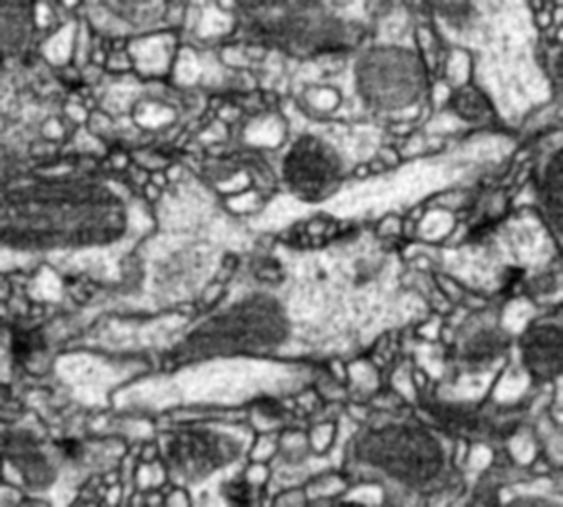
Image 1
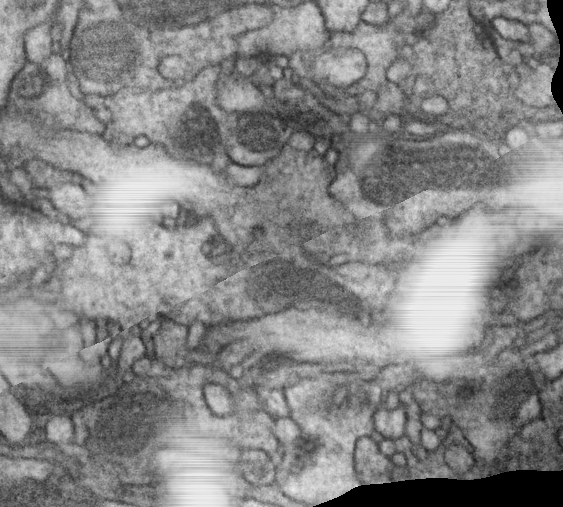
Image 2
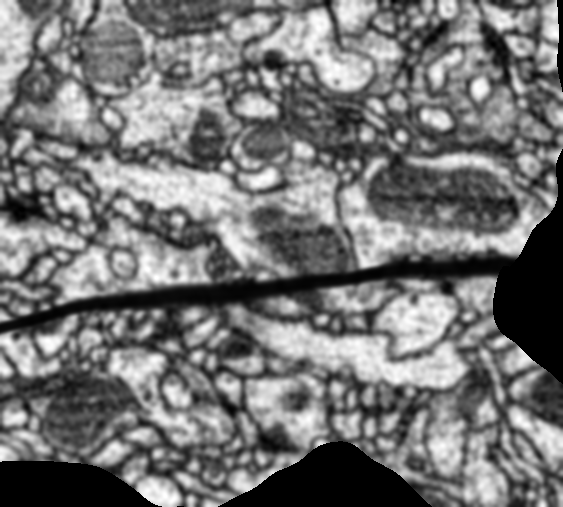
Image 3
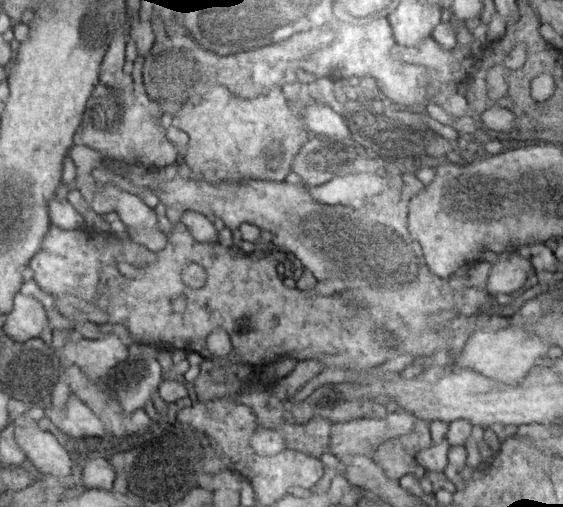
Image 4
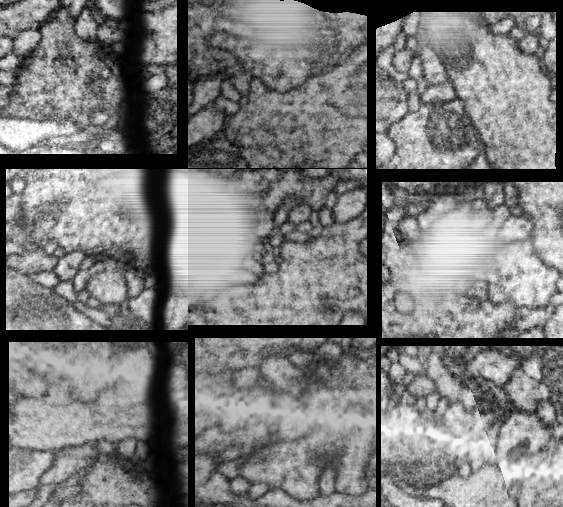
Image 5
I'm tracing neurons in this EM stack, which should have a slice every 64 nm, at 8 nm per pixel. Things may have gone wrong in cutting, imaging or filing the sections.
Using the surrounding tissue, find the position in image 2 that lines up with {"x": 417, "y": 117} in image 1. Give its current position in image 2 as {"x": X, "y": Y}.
{"x": 82, "y": 93}

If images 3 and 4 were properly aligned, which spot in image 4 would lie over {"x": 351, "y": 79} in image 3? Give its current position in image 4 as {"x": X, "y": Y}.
{"x": 415, "y": 91}

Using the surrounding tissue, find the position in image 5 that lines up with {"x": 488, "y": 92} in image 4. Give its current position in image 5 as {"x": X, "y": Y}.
{"x": 103, "y": 91}

